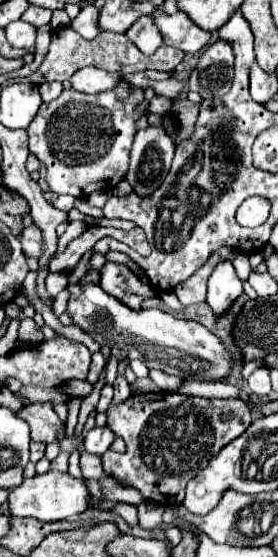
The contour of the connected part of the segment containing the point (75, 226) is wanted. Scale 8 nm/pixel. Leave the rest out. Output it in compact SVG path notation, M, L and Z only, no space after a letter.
M70 221L70 225L66 227L66 233L58 239L58 249L56 250L56 253L52 255L50 258L50 261L58 254L62 253L64 249L66 249L66 245L74 239L74 237L78 237L82 231L86 229L86 223L84 221Z

